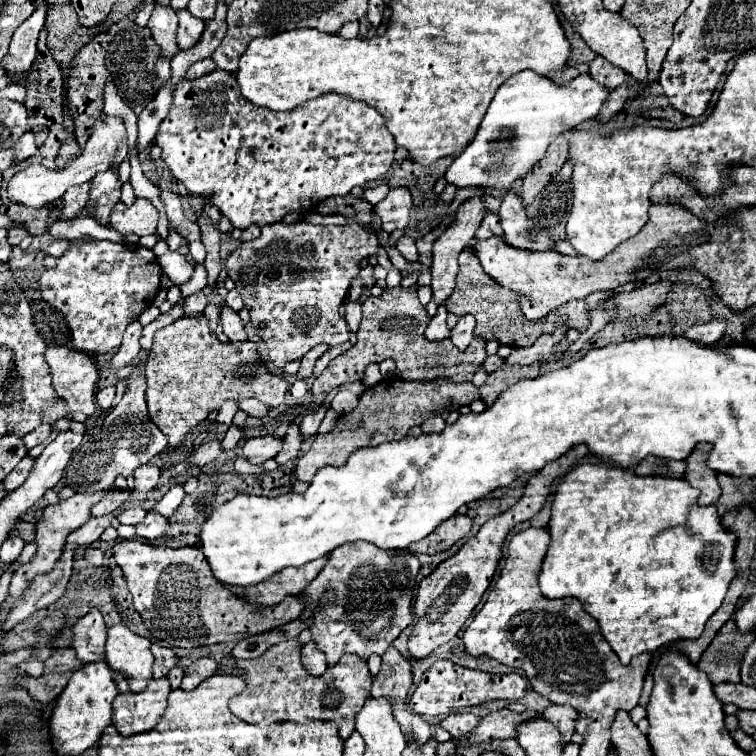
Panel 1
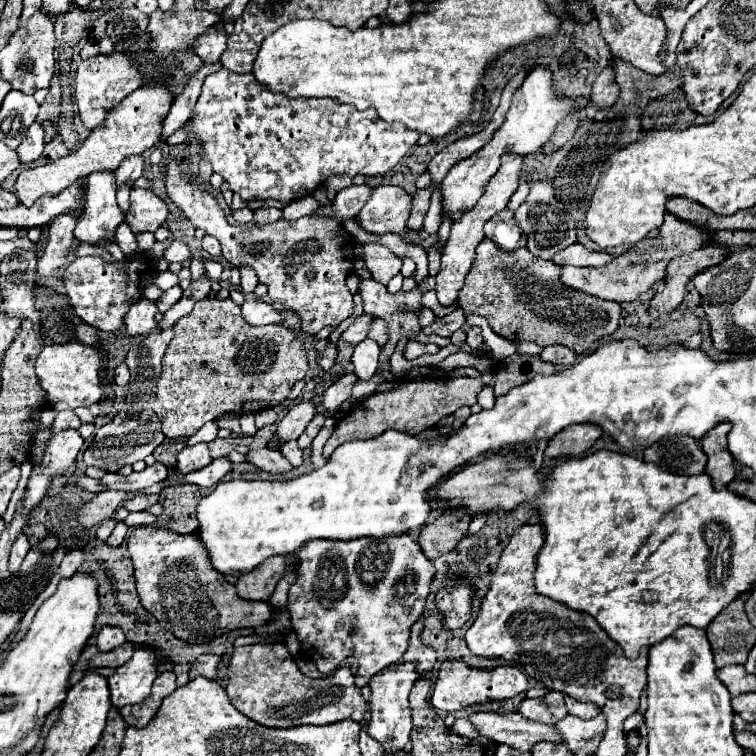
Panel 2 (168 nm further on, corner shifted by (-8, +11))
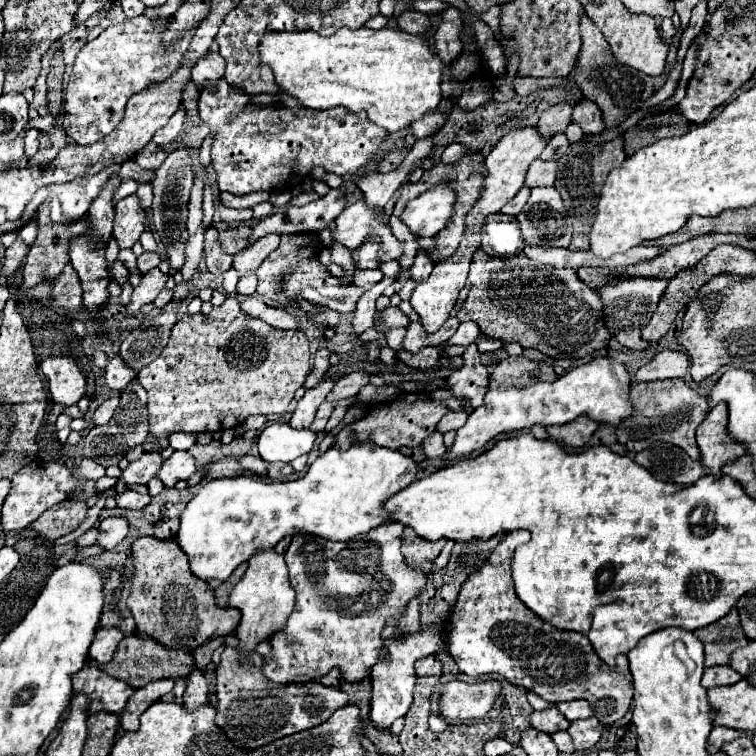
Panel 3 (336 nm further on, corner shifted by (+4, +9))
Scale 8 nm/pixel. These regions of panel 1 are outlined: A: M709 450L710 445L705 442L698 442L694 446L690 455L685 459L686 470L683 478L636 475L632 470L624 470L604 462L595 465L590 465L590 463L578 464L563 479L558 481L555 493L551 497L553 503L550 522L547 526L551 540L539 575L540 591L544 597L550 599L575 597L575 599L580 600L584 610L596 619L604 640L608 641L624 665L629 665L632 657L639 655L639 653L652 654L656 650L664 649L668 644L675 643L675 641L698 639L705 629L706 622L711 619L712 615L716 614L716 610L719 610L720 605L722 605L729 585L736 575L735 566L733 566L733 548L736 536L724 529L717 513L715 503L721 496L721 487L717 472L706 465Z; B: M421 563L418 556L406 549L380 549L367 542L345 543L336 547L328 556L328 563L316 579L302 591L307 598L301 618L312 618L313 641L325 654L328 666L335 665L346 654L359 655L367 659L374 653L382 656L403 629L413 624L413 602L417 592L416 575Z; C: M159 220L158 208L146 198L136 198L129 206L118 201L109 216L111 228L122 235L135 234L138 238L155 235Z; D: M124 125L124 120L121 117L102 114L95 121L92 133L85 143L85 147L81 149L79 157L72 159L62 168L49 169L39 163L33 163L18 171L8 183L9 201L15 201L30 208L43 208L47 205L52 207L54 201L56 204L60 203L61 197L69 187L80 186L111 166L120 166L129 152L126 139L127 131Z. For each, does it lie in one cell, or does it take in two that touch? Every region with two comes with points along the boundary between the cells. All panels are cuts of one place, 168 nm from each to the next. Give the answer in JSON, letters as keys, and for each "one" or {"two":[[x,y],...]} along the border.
{"A":{"two":[[683,477],[698,491],[699,495],[696,501],[699,504],[714,504]]},"B":"one","C":"one","D":"one"}

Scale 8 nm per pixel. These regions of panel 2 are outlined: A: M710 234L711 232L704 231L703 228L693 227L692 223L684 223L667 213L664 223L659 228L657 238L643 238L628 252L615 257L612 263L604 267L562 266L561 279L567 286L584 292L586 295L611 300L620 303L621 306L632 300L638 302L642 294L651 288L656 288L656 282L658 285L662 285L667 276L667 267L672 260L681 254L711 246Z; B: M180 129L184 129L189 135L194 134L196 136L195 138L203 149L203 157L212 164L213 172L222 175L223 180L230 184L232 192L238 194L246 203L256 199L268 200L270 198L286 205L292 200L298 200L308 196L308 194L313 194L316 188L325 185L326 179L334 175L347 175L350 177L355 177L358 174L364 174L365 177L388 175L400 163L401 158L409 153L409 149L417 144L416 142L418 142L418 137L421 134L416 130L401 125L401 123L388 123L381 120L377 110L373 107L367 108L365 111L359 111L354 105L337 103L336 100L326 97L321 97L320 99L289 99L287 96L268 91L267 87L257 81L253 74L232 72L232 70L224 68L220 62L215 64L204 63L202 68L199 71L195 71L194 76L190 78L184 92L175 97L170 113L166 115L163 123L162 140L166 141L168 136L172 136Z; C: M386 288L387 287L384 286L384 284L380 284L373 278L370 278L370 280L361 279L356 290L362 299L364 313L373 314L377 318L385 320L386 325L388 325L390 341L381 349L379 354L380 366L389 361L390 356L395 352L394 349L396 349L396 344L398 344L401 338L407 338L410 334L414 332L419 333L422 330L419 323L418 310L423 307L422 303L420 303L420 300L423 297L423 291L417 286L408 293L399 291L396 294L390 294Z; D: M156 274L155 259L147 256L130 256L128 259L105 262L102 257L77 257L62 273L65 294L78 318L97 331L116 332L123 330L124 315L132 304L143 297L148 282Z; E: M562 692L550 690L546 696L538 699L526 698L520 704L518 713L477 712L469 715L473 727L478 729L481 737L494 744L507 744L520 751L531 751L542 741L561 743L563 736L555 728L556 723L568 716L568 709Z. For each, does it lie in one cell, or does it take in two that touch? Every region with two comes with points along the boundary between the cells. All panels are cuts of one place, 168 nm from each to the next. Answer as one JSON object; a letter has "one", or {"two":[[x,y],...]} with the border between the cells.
{"A":"one","B":{"two":[[223,67],[210,73],[203,80],[199,95],[192,108],[192,115],[183,128]]},"C":"one","D":"one","E":{"two":[[518,713],[527,719],[554,726]]}}

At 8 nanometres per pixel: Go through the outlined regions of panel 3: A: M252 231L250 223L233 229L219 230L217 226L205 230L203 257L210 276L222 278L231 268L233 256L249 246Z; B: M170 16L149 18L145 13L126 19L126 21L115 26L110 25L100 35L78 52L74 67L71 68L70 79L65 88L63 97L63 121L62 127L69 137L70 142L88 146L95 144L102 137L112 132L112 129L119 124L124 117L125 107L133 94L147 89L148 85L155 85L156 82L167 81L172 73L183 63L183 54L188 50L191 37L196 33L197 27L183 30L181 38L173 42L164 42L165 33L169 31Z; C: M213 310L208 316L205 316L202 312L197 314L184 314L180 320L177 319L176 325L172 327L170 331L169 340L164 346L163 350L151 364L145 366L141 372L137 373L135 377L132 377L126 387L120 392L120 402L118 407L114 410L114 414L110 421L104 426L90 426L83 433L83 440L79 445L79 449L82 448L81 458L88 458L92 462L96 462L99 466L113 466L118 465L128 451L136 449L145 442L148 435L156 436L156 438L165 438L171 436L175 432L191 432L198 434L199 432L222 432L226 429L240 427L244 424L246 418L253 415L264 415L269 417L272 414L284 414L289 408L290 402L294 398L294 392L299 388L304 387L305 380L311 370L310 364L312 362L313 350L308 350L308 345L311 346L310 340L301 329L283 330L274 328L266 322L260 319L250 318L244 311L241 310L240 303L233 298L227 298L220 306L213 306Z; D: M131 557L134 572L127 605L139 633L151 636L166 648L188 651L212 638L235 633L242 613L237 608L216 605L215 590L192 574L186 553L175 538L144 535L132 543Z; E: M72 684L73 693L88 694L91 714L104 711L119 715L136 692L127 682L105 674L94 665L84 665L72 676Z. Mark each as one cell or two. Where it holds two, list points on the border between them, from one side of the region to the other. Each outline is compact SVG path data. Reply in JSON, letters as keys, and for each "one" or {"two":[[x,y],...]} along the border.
{"A":{"two":[[219,230],[219,245],[232,256]]},"B":"one","C":{"two":[[136,376],[136,379],[145,389],[146,393],[149,434]]},"D":"one","E":"one"}

